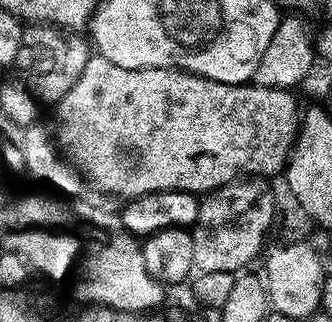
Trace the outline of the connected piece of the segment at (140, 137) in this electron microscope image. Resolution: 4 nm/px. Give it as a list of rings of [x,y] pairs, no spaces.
[[[92,55],[89,56],[86,67],[80,78],[74,83],[74,87],[70,87],[70,91],[66,91],[66,95],[62,95],[62,99],[56,102],[51,110],[52,118],[49,121],[41,120],[23,130],[22,165],[23,168],[28,168],[28,173],[34,180],[49,185],[52,188],[49,190],[55,191],[73,202],[93,205],[95,209],[123,207],[136,197],[151,193],[168,193],[171,189],[177,189],[180,193],[207,195],[214,189],[221,189],[223,185],[245,177],[272,179],[276,172],[277,176],[287,166],[288,154],[292,152],[292,144],[296,142],[296,136],[300,130],[302,105],[296,102],[296,95],[295,92],[286,89],[258,87],[251,83],[242,85],[218,83],[200,77],[196,73],[185,73],[183,69],[127,69],[118,67],[118,63],[110,63],[110,59],[105,57]]]

